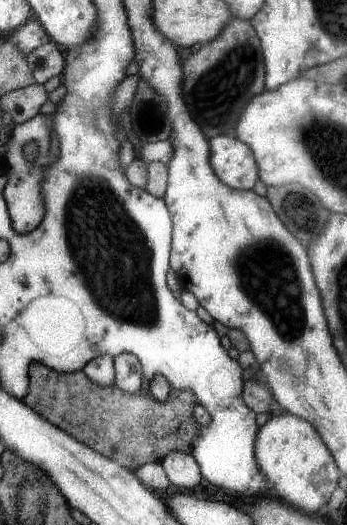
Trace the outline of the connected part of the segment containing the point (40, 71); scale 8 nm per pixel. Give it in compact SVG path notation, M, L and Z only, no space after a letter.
M54 40L40 45L26 57L35 81L42 85L52 77L61 77L65 60Z

